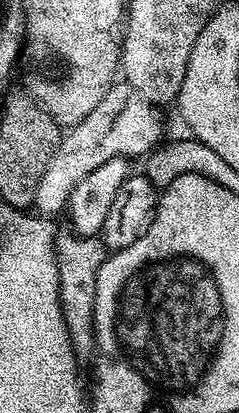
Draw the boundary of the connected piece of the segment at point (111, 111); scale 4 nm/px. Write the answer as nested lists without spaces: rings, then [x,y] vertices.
[[[114,82],[107,90],[107,94],[103,94],[103,102],[99,102],[99,106],[92,110],[91,114],[87,114],[85,120],[70,127],[62,135],[61,145],[55,150],[47,170],[43,170],[43,178],[39,178],[35,201],[35,208],[39,210],[37,212],[45,218],[56,217],[56,212],[64,213],[69,202],[71,189],[79,182],[83,182],[83,178],[87,178],[87,174],[91,174],[91,170],[99,170],[99,166],[103,166],[103,162],[129,160],[134,158],[133,156],[140,156],[140,158],[149,156],[162,143],[161,135],[165,132],[165,124],[157,112],[160,111],[154,105],[148,104],[130,84]]]

